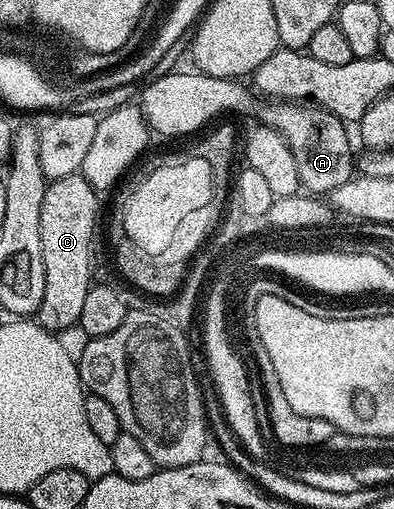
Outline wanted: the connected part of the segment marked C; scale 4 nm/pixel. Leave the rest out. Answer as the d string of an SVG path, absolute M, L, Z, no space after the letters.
M81 172L64 178L51 180L46 186L44 204L40 206L40 247L44 255L44 299L40 303L36 320L44 329L59 331L79 324L84 301L91 289L94 277L94 240L98 237L98 197L99 190L93 189Z

